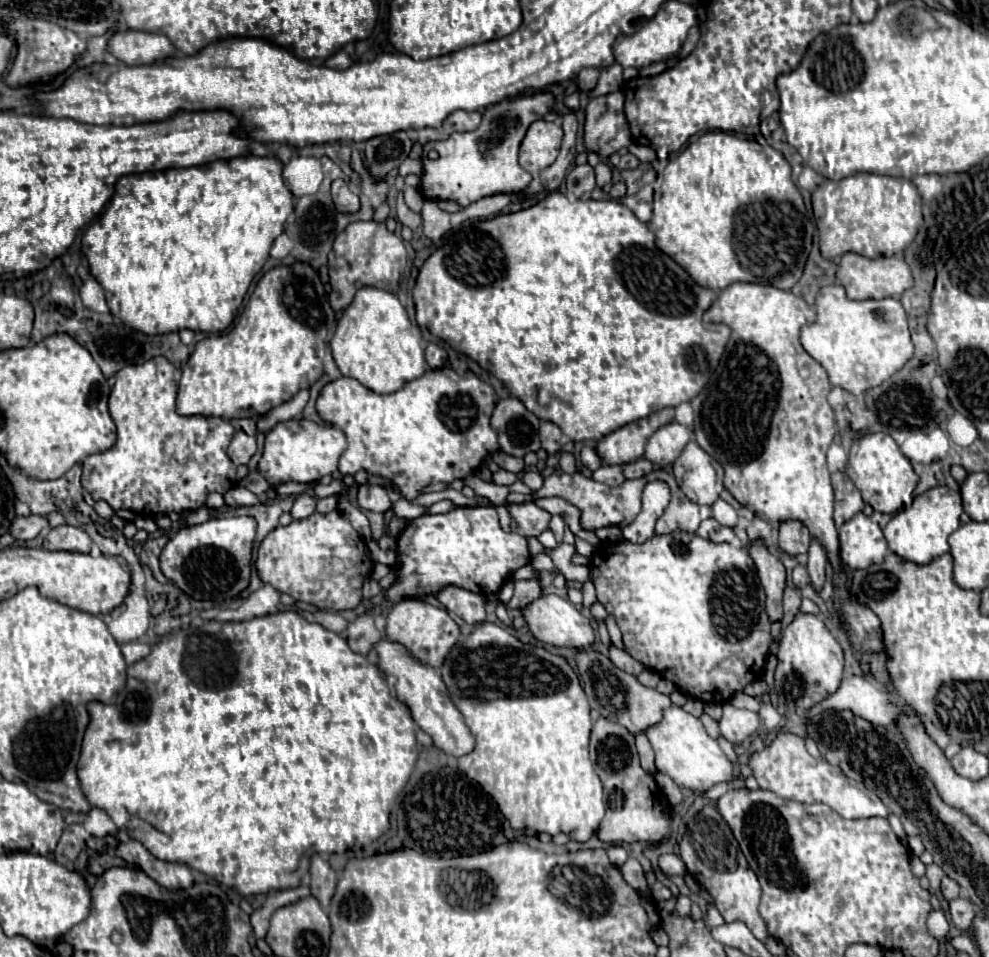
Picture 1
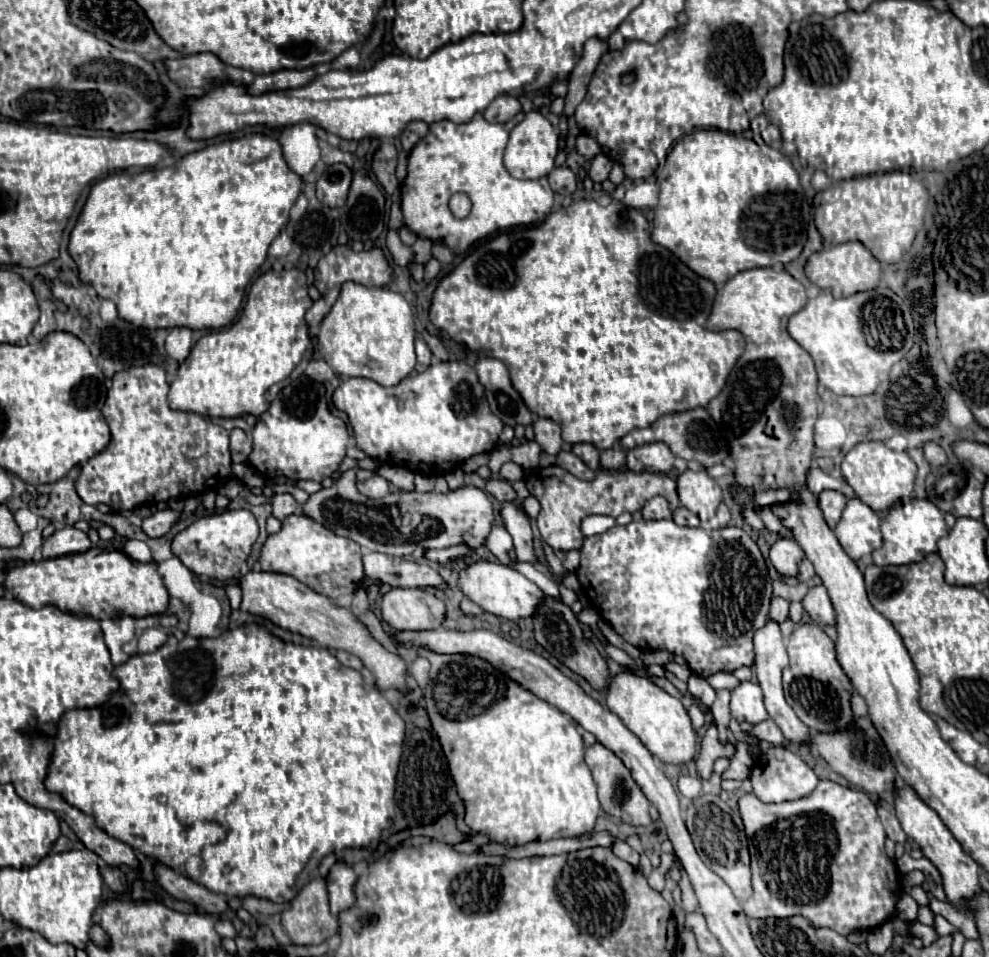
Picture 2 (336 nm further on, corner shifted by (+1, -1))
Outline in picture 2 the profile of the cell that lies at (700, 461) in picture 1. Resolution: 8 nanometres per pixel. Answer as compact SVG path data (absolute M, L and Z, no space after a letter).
M687 468L685 472L681 472L677 478L677 492L681 506L697 514L701 522L713 518L719 502L723 500L717 482L707 474L705 468L699 470Z

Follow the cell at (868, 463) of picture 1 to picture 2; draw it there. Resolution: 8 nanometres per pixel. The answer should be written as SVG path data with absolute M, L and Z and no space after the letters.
M861 442L843 460L843 478L855 490L857 498L865 502L873 512L889 510L899 498L911 496L913 482L917 474L917 464L907 452L895 452L885 446L885 442Z

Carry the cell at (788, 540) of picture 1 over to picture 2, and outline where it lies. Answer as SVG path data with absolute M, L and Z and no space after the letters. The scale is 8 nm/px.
M779 538L771 546L771 552L769 552L769 558L771 558L775 570L783 576L795 576L797 566L803 560L803 556L805 556L805 552L793 538Z

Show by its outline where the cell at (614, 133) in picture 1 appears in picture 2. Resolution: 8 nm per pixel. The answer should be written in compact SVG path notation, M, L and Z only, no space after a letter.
M581 134L581 136L577 138L577 152L579 152L581 156L585 156L587 160L591 160L591 158L595 158L597 154L601 154L601 146L599 146L597 140L593 140L591 136Z

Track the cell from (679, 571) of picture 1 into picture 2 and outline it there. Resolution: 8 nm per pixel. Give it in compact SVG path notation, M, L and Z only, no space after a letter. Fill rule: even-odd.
M639 520L627 526L613 526L583 542L577 578L593 610L601 614L625 642L639 650L667 650L669 654L683 656L691 672L701 678L753 664L753 634L769 616L771 578L759 546L741 528L685 528L673 520ZM615 576L621 576L617 588L613 586Z

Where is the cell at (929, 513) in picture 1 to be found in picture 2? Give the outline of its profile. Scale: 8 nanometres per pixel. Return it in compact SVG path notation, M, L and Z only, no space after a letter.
M913 498L907 504L893 506L881 518L881 532L883 532L883 548L873 552L873 562L877 566L889 566L889 564L921 562L927 554L937 552L937 540L943 538L949 532L949 528L945 524L943 512L933 502Z

